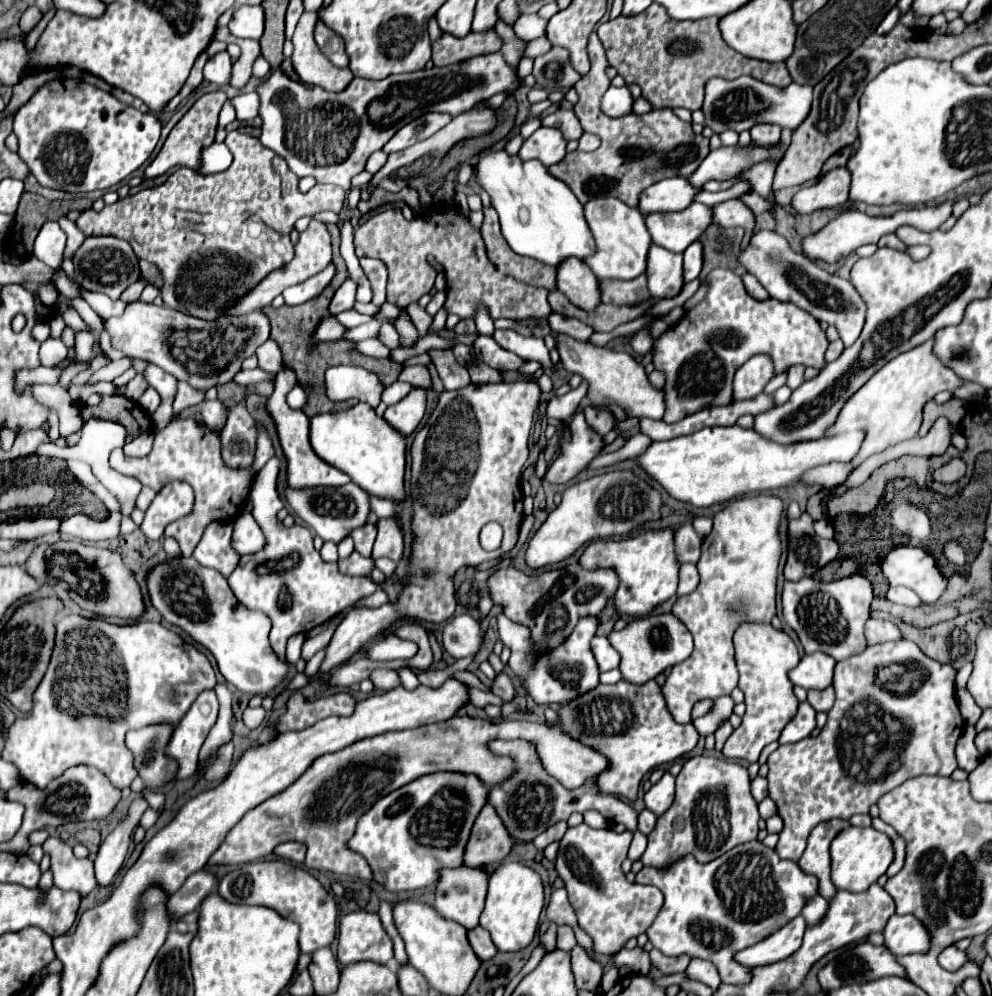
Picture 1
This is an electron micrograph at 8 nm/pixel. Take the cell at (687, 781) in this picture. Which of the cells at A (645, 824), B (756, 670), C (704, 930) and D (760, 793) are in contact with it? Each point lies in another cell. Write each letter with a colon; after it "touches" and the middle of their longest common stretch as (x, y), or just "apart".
A: touches (654, 826)
B: touches (731, 759)
C: touches (698, 859)
D: touches (751, 794)

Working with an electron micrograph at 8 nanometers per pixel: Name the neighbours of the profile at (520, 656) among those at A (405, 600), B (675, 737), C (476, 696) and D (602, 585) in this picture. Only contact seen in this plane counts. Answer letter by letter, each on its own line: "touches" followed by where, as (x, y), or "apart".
A: apart
B: touches (581, 694)
C: apart
D: touches (534, 639)

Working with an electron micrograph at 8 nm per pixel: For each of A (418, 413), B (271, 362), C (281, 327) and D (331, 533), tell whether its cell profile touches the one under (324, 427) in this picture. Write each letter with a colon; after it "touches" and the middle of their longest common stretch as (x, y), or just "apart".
A: touches (394, 427)
B: apart
C: touches (331, 412)
D: touches (361, 487)

